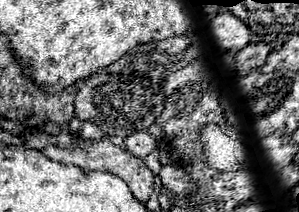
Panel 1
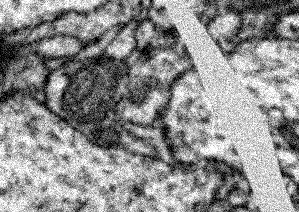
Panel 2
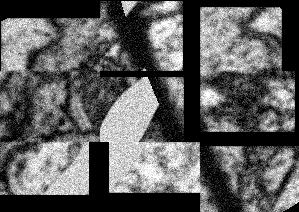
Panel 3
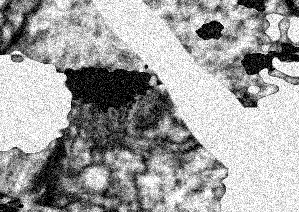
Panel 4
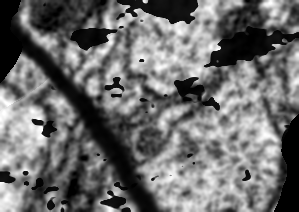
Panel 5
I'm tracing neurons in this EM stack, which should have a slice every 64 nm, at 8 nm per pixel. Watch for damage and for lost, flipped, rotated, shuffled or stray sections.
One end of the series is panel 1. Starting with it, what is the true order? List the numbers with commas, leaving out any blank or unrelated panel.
1, 2, 3, 5, 4

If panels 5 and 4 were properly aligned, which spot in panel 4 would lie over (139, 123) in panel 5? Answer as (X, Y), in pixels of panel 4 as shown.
(136, 132)

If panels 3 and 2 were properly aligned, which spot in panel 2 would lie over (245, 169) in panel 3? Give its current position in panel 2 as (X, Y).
(204, 208)

